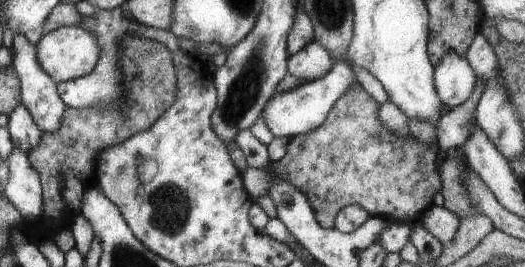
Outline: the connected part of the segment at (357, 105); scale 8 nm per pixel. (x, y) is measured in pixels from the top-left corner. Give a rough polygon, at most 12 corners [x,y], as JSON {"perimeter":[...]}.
{"perimeter":[[355,82],[273,173],[332,229],[349,204],[415,224],[435,149],[387,133]]}

